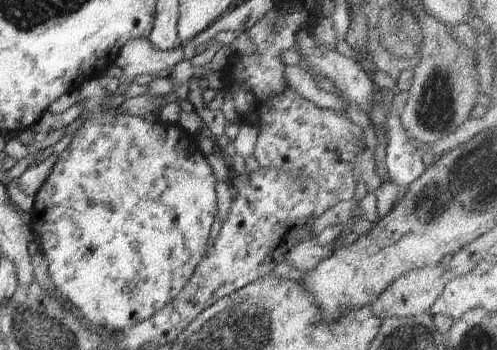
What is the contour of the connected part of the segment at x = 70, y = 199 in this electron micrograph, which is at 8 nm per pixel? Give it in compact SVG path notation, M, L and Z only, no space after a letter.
M88 78L78 89L78 101L82 107L82 119L84 123L74 133L72 143L62 151L54 165L49 177L42 187L35 193L34 205L31 210L30 235L48 259L49 277L55 285L55 289L61 293L63 299L68 299L69 307L84 321L93 323L96 327L103 327L108 332L124 331L134 327L136 323L152 317L158 313L164 305L174 301L178 293L182 291L194 273L195 267L204 257L210 238L210 227L214 223L218 213L216 183L214 171L208 163L207 157L199 149L198 142L193 134L187 132L180 125L146 121L142 116L124 115L120 108L107 107L106 99L109 93L106 91L106 80Z

